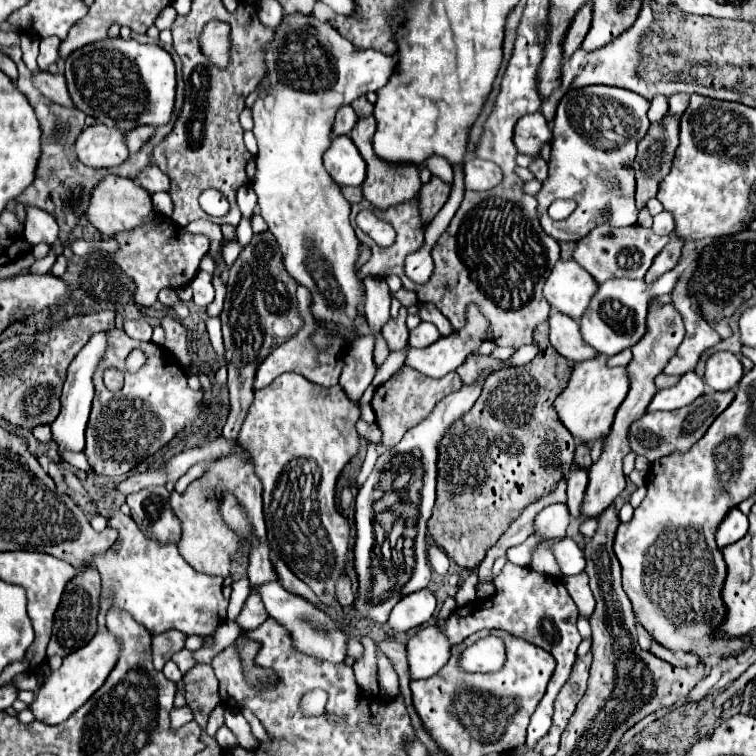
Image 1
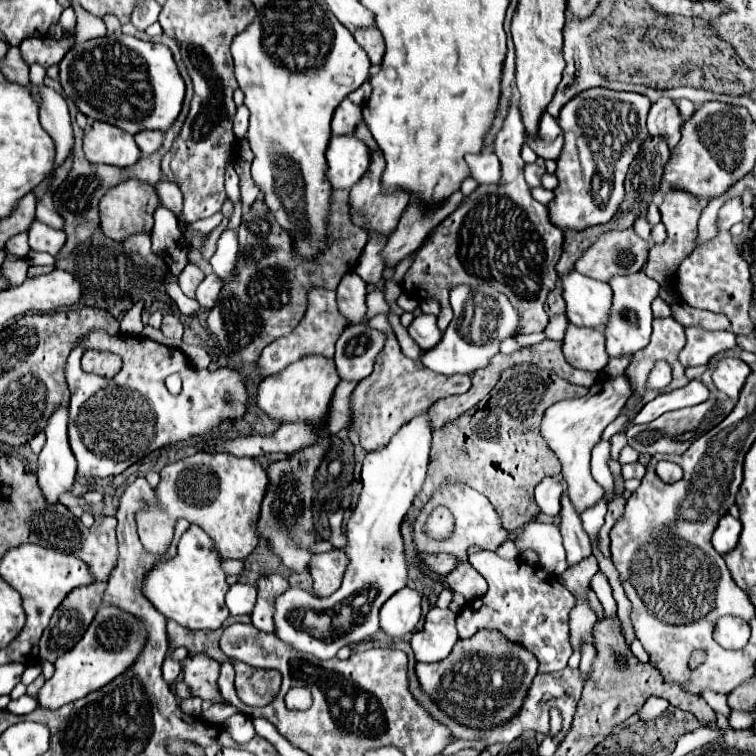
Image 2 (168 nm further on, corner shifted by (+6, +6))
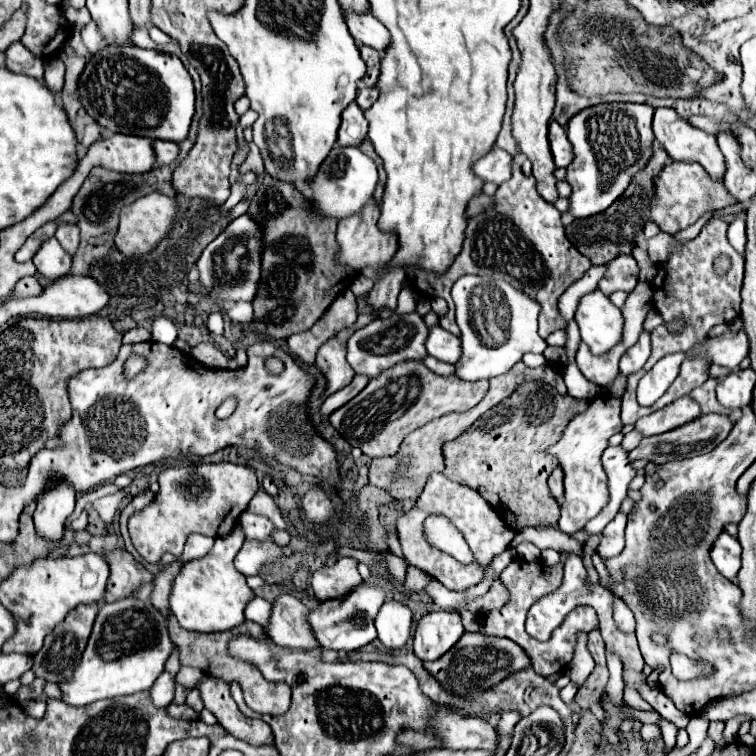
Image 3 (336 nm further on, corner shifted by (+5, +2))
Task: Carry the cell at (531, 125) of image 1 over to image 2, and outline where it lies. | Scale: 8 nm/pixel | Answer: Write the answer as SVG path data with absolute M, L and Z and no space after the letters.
M543 114L539 124L539 134L535 140L527 140L527 144L535 150L537 156L545 160L557 160L563 150L563 130L551 114Z

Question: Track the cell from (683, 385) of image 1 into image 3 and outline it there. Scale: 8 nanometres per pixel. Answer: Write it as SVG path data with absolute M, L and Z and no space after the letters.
M682 396L668 406L660 408L648 416L642 416L636 422L636 430L642 432L644 436L654 436L658 432L668 432L672 428L678 428L678 426L694 420L700 414L702 414L700 404L696 400L692 400L690 396Z

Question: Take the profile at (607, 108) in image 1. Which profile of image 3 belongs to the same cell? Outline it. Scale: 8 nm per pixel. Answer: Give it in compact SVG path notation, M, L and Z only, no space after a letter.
M610 102L596 104L574 114L566 126L574 148L574 160L566 168L566 182L572 186L568 212L574 218L588 218L604 212L630 184L632 176L646 166L652 156L652 114L648 104Z

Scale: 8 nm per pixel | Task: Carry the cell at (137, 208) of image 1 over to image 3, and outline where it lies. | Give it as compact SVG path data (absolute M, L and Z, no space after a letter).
M160 192L146 194L142 198L138 198L136 202L124 206L120 210L120 224L118 224L118 230L114 236L118 250L124 252L126 256L140 256L140 254L150 252L170 232L174 216L176 216L176 200L168 198Z

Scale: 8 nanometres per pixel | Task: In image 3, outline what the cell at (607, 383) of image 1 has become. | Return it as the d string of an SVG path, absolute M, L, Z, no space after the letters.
M598 396L590 402L586 412L576 414L564 428L560 440L552 444L546 452L556 456L560 468L564 470L564 502L562 502L562 516L560 516L560 530L566 534L574 534L586 526L608 502L608 488L606 488L606 474L600 464L600 456L608 446L608 438L622 430L620 422L620 398L614 396Z

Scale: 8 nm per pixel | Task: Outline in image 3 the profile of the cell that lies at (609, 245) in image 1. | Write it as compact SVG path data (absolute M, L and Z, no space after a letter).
M620 254L606 264L606 272L604 272L602 280L598 282L598 288L606 296L610 296L616 290L632 292L638 282L638 272L640 272L640 268L638 268L638 262L634 260L634 256Z

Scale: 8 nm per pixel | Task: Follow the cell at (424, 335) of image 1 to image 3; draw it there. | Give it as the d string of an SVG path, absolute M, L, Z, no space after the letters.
M436 324L430 328L430 334L426 338L426 350L430 356L454 364L460 358L460 338Z

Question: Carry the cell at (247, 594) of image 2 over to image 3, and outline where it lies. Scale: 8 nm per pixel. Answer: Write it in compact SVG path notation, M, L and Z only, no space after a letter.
M256 596L254 600L250 600L250 604L246 604L244 616L246 616L246 620L252 620L252 622L258 622L260 626L266 626L268 618L270 618L270 608L272 608L270 602Z

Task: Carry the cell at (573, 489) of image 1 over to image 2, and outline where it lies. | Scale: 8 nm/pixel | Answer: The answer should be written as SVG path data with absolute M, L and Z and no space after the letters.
M563 494L563 498L561 498L561 526L559 528L561 528L563 548L567 552L569 566L591 556L591 544L581 526L581 516L575 514L575 508L571 506L567 494Z

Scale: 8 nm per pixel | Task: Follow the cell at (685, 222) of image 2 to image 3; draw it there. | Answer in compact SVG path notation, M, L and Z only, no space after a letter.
M670 160L666 168L656 176L656 196L658 204L652 206L652 220L660 226L662 232L676 234L692 226L704 212L722 210L734 204L734 196L728 194L722 180L712 180L700 164L684 164Z

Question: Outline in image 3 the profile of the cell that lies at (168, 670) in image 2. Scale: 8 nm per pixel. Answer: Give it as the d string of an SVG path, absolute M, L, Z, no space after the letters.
M162 672L162 676L156 680L156 684L150 688L152 700L156 706L168 706L174 698L174 690L176 690L176 680L170 672Z

